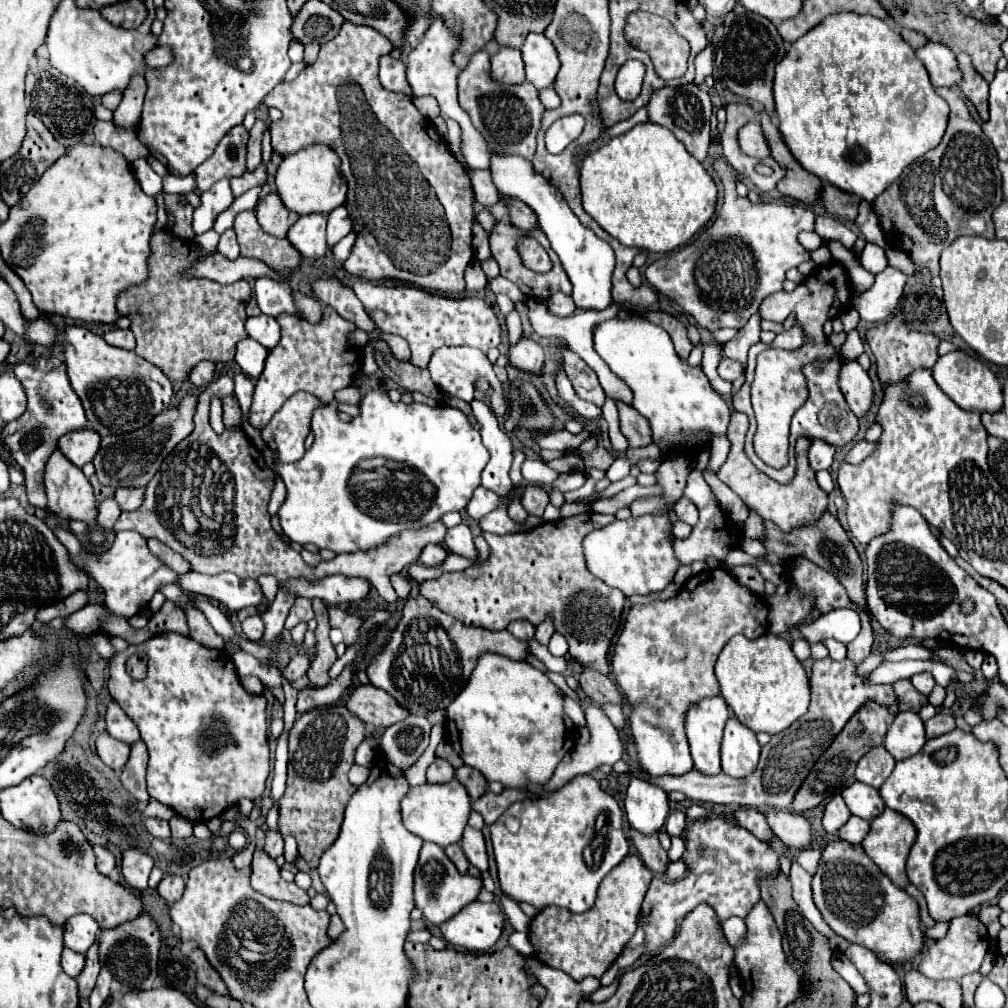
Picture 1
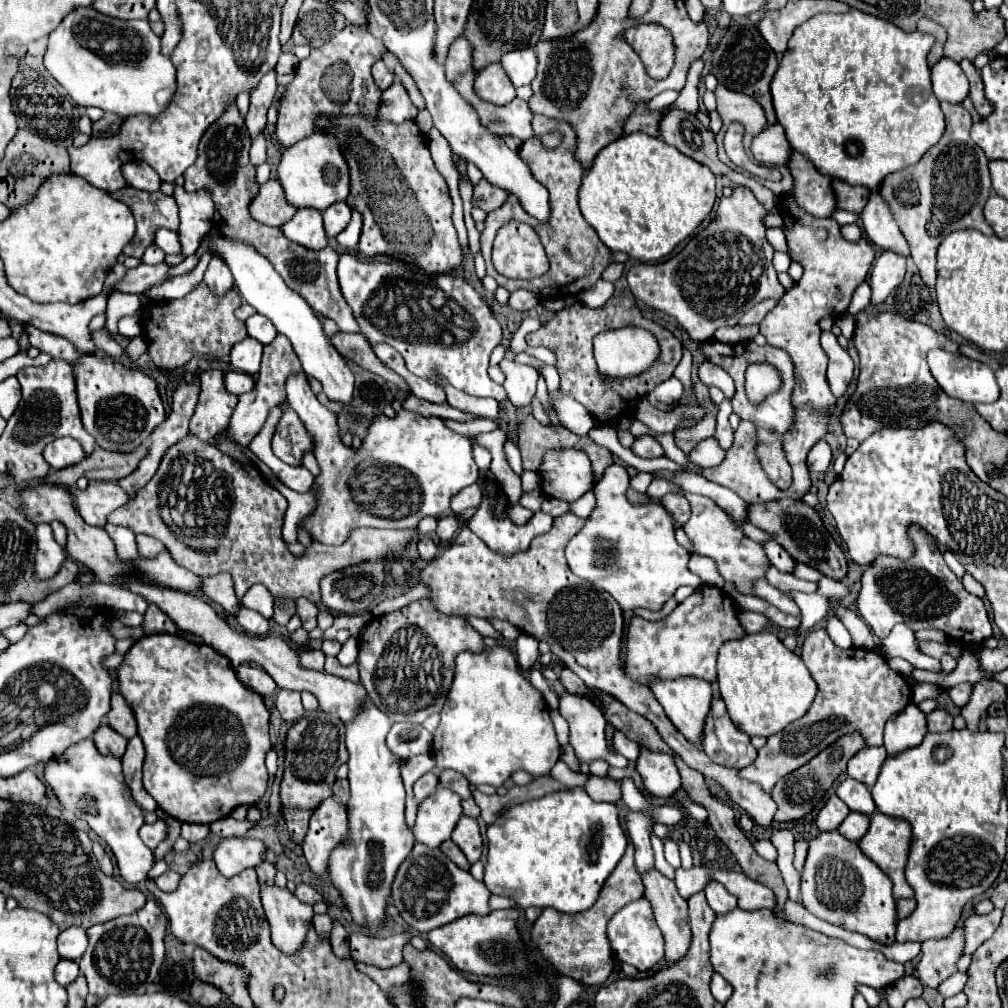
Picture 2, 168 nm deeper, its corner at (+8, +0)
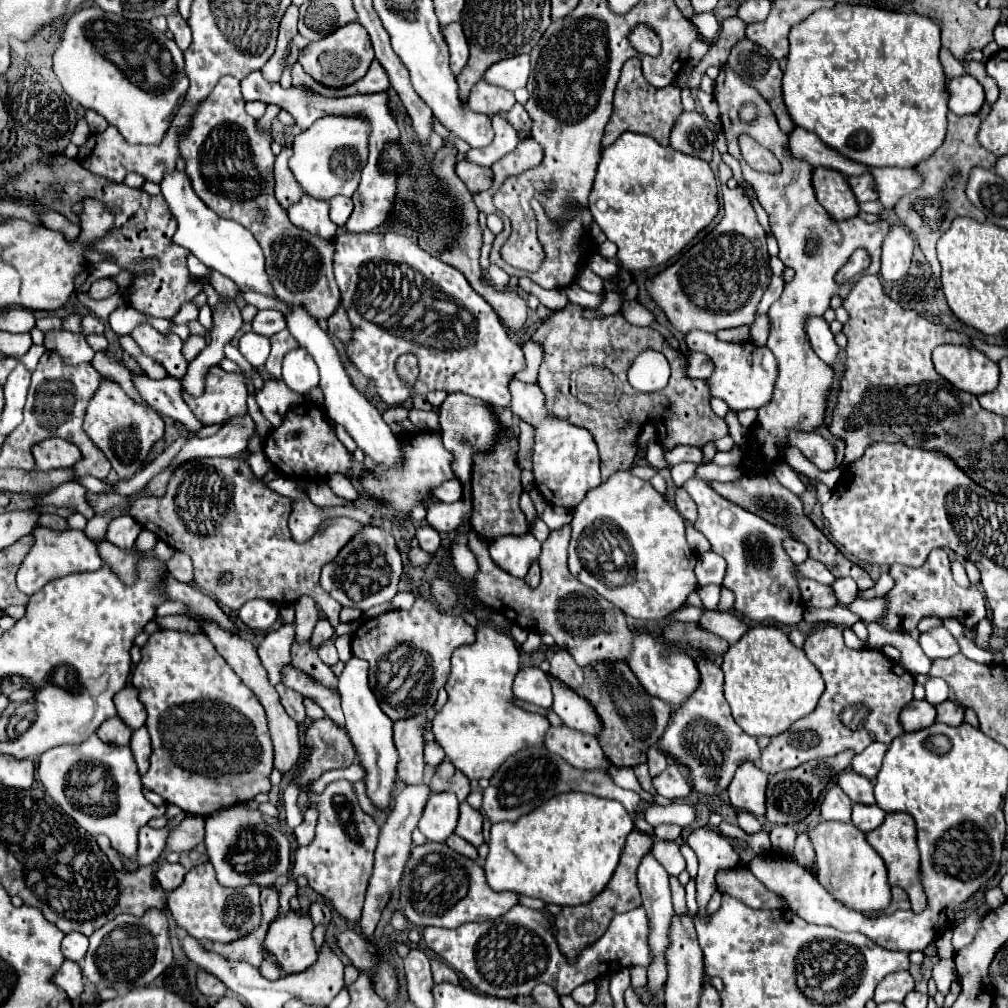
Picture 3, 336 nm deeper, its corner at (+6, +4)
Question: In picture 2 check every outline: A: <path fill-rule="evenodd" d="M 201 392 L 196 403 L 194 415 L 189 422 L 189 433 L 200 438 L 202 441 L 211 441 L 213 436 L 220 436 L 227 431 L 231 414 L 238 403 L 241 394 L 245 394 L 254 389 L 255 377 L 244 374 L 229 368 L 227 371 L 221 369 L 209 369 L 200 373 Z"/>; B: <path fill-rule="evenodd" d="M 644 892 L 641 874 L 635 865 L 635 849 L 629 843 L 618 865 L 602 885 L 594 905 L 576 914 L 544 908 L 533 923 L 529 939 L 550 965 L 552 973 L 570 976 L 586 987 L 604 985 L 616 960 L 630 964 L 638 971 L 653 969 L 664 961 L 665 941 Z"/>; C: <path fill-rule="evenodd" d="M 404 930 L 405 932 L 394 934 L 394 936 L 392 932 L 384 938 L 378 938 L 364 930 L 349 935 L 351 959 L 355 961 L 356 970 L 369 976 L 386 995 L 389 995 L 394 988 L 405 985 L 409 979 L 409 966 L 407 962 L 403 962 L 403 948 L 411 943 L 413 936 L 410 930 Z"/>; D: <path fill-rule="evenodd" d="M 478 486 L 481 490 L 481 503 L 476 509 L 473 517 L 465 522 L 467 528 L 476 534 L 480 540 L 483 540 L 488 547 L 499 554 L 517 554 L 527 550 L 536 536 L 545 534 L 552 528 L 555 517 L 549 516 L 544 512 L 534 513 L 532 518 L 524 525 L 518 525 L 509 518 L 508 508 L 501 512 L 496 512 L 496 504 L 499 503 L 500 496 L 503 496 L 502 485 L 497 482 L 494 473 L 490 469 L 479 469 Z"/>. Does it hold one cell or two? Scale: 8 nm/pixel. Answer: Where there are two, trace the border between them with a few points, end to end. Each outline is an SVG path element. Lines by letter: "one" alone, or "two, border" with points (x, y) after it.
A: two, border (225, 371), (223, 373), (224, 386), (238, 397)
B: two, border (642, 894), (640, 897), (627, 902), (607, 922), (606, 932), (610, 951), (616, 959)
C: two, border (355, 961), (385, 968), (402, 962)
D: one

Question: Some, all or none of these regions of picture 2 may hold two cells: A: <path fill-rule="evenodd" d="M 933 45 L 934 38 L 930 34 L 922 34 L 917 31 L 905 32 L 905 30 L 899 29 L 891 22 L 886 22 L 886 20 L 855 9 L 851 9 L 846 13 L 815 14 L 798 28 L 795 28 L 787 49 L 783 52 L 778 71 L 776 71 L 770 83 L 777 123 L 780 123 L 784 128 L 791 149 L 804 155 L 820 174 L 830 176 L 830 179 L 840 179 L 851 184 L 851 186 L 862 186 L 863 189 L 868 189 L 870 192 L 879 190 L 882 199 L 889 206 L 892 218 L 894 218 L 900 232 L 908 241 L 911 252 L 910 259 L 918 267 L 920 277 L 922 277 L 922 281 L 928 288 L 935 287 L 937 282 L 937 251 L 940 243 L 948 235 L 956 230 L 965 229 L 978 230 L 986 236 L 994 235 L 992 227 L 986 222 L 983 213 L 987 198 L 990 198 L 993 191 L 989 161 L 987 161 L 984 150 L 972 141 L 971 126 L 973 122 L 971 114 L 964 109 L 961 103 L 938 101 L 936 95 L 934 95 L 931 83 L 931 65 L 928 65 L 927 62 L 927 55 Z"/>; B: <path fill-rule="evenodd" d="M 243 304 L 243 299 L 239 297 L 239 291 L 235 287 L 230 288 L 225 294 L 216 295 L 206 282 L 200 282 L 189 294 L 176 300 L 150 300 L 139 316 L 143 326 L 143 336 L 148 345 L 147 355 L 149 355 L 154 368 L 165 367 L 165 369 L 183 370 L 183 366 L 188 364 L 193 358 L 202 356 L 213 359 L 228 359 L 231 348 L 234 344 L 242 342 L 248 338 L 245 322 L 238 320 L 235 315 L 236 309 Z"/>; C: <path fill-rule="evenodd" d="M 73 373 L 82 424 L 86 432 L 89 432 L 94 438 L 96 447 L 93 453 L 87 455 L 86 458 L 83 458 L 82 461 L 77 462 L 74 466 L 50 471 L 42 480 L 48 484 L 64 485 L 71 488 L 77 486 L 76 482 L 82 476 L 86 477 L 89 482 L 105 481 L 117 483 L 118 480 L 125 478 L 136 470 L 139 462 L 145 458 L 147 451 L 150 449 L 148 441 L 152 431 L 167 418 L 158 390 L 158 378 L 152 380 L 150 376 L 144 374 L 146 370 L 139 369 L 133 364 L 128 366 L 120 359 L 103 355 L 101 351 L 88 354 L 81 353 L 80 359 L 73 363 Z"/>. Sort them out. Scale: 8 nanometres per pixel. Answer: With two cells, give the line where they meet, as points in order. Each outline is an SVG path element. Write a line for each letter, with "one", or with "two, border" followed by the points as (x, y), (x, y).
A: two, border (941, 101), (940, 109), (944, 116), (941, 136), (917, 161), (891, 172), (878, 189)
B: one
C: two, border (147, 442), (143, 442), (130, 452), (114, 452), (96, 446)

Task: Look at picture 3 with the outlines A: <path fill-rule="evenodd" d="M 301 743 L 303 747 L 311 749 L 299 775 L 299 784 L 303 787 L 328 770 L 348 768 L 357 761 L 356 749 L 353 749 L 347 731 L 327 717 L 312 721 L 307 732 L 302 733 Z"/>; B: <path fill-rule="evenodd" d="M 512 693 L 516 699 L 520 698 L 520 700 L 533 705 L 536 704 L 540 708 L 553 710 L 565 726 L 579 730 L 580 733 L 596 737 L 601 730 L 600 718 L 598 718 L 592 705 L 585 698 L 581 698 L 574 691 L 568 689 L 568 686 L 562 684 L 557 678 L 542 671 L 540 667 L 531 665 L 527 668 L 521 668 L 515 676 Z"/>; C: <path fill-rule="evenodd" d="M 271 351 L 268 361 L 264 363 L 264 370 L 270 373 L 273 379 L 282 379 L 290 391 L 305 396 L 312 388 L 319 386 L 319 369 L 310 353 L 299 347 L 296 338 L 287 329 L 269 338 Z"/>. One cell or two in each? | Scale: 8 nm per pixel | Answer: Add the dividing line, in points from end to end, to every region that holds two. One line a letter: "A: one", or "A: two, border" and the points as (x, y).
A: one
B: two, border (548, 674), (547, 680), (552, 693), (551, 708)
C: two, border (298, 347), (291, 349), (282, 358), (280, 367), (281, 378)

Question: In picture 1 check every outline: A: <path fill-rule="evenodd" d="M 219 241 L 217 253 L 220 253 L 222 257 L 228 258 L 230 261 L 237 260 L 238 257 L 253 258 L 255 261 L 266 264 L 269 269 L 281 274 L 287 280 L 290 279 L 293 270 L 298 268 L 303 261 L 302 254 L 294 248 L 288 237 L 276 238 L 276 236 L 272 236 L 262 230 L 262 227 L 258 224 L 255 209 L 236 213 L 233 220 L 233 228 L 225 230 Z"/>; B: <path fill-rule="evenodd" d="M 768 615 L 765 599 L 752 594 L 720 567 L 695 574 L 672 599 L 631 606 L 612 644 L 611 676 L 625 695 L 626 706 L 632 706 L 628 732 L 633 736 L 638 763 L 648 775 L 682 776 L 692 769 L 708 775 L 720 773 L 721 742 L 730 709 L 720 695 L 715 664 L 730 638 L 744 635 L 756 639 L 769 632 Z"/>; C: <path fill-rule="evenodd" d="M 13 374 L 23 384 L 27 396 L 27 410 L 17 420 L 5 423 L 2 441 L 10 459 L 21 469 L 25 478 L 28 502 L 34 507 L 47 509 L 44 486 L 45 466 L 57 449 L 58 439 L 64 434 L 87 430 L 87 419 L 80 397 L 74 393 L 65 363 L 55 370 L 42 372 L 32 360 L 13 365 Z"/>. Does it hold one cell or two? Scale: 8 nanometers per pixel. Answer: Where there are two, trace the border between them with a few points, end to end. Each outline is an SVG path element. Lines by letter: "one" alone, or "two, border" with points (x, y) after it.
A: two, border (233, 228), (238, 244), (239, 256)
B: two, border (719, 695), (702, 697), (685, 712), (684, 733), (694, 768)
C: one

